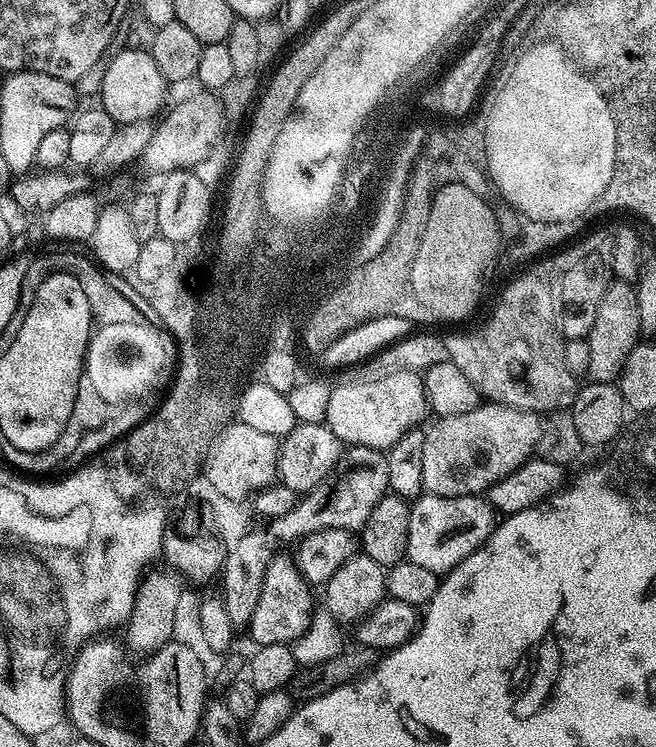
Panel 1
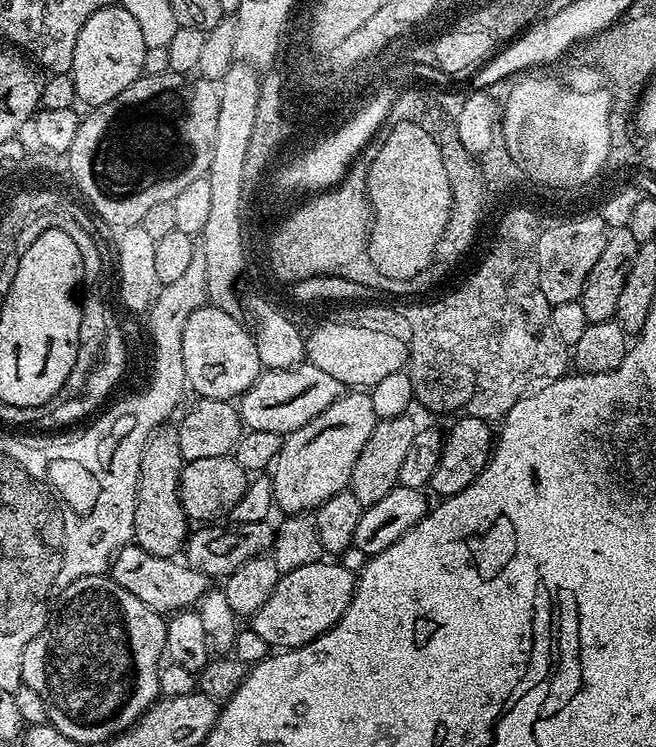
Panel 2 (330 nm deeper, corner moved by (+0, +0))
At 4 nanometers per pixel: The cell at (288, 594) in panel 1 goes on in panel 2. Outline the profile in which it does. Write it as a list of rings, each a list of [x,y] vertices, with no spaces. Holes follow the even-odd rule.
[[[134,542],[121,548],[112,558],[110,578],[122,590],[130,590],[138,602],[146,602],[150,610],[161,614],[175,614],[192,610],[200,604],[210,591],[210,578],[205,572],[189,568],[187,563],[176,558],[155,556],[142,550]]]

